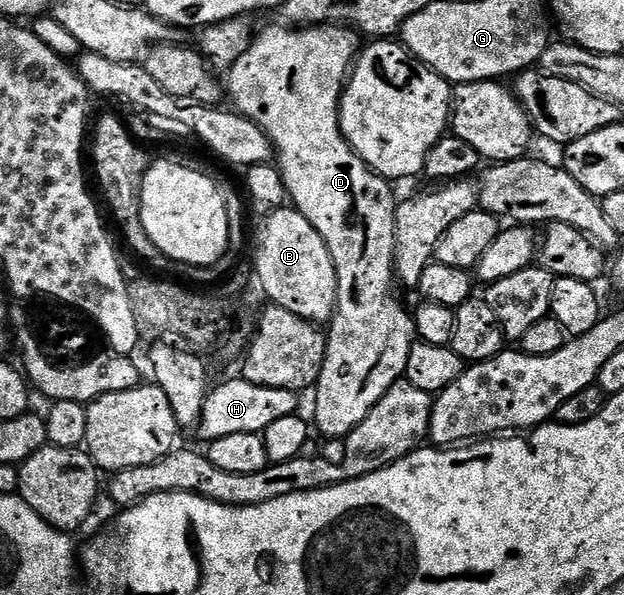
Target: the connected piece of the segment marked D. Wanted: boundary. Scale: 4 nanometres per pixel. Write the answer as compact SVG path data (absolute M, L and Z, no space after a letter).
M324 24L304 28L276 25L267 27L262 34L260 31L250 41L243 56L235 60L227 72L227 94L233 97L232 105L236 113L250 118L271 140L274 151L279 155L279 169L285 181L288 201L299 213L307 216L307 220L311 220L315 232L323 236L331 252L337 277L337 311L327 326L325 359L317 377L313 414L317 417L316 433L318 430L326 434L325 438L329 440L344 440L364 420L367 412L379 404L387 388L402 381L407 368L407 356L415 341L413 314L405 311L404 304L393 295L398 199L393 198L393 190L389 187L392 185L376 174L349 147L349 141L341 134L341 91L345 89L363 46L357 31L347 26Z

